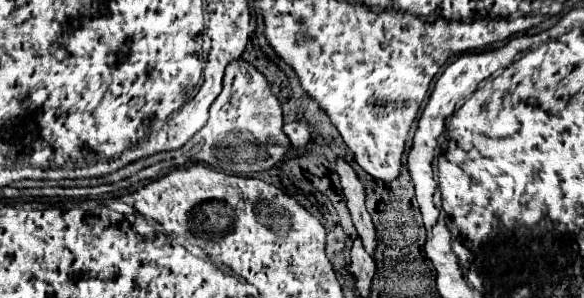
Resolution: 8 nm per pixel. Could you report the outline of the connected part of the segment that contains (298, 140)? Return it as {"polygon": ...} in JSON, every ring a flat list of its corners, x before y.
{"polygon":[[294,121,294,123,288,123,286,127,284,127,284,133,290,137,290,143,292,143,292,147,294,149,298,149,298,147,304,147,308,141,310,141,310,137,312,137,312,131,310,131,310,125,308,125,308,121]]}

